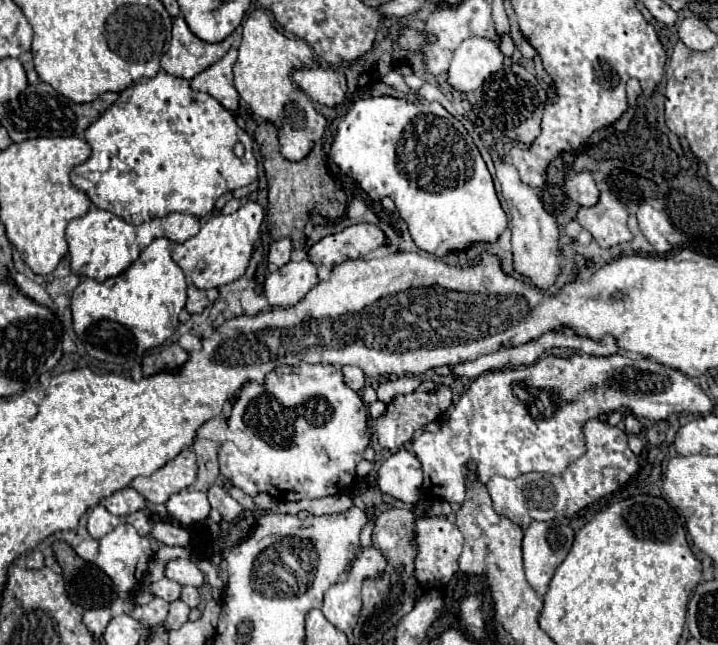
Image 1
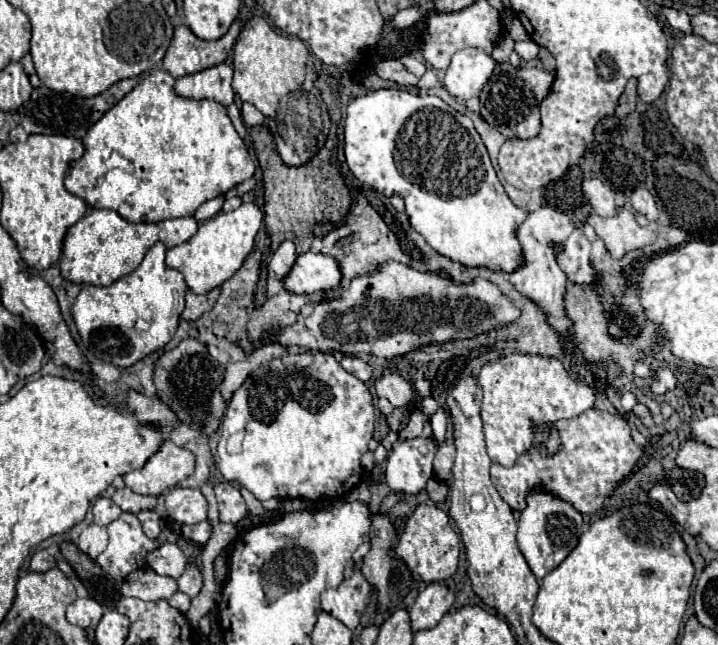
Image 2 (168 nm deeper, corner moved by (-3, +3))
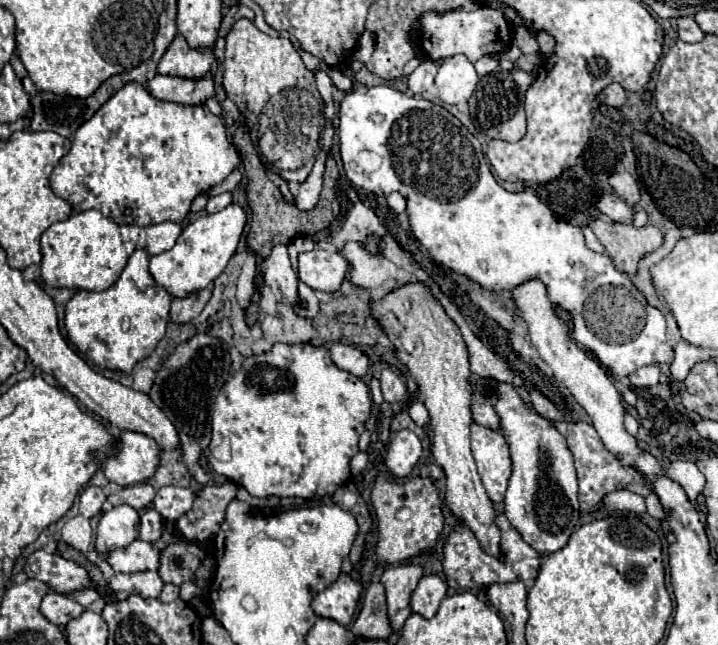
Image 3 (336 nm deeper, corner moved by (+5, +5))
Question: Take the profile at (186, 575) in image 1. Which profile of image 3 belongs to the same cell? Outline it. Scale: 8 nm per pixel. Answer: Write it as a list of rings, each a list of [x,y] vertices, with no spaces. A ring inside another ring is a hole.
[[[132,541],[128,549],[118,549],[110,553],[108,563],[114,571],[136,573],[136,571],[156,571],[160,567],[160,549],[146,541]]]

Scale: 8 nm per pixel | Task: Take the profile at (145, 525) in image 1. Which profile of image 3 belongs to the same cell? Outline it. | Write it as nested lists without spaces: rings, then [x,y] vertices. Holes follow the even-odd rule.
[[[150,507],[140,515],[140,539],[154,543],[162,535],[162,517]]]

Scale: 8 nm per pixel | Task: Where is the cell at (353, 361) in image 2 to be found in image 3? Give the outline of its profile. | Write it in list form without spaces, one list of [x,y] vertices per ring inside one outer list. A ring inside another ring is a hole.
[[[334,343],[330,347],[330,359],[334,361],[334,365],[342,371],[348,371],[356,377],[364,377],[368,371],[368,357],[352,347],[352,345],[344,345],[344,343]]]

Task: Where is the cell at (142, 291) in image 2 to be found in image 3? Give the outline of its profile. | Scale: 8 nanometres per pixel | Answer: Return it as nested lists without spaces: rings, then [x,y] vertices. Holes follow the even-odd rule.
[[[136,249],[130,255],[120,279],[110,289],[100,293],[80,289],[66,303],[64,323],[70,341],[80,353],[100,367],[130,373],[140,359],[148,357],[156,349],[166,333],[172,295],[154,281],[148,271],[148,261],[148,251]],[[124,317],[130,317],[130,333],[124,333],[120,327]]]

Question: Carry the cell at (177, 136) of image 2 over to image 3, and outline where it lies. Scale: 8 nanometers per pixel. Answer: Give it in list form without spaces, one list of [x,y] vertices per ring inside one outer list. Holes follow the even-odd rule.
[[[126,83],[118,93],[114,93],[96,113],[90,121],[86,121],[84,125],[80,125],[80,129],[74,133],[74,139],[72,139],[72,149],[66,157],[62,157],[58,161],[58,165],[54,167],[52,175],[50,175],[50,187],[52,191],[66,199],[72,209],[76,213],[80,211],[88,211],[88,209],[100,209],[100,213],[104,213],[108,219],[120,223],[120,225],[140,225],[140,227],[146,227],[146,225],[152,225],[152,223],[164,223],[164,221],[176,221],[176,223],[182,223],[182,219],[188,215],[190,211],[190,203],[194,201],[194,197],[198,197],[200,193],[208,193],[214,185],[222,183],[240,163],[240,155],[236,151],[236,147],[228,141],[226,137],[226,129],[222,125],[222,119],[216,117],[214,113],[210,113],[210,109],[206,105],[182,105],[182,103],[170,103],[170,101],[162,101],[162,99],[156,99],[148,93],[148,89],[142,85],[142,83]]]

